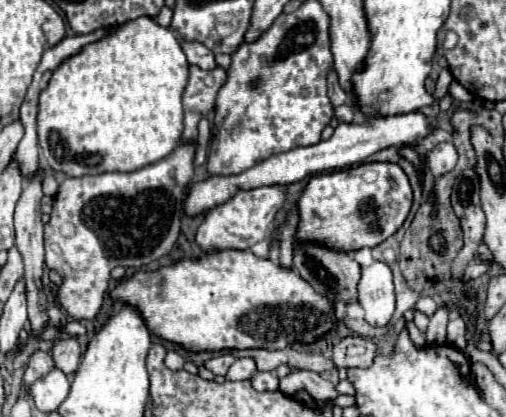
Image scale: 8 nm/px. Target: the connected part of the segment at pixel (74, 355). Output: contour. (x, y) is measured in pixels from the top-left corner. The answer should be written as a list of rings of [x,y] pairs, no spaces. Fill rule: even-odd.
[[[67,337],[67,339],[57,339],[57,341],[55,341],[51,355],[53,355],[55,367],[61,369],[67,377],[71,377],[71,375],[77,371],[77,367],[79,367],[81,349],[79,349],[77,339]]]

